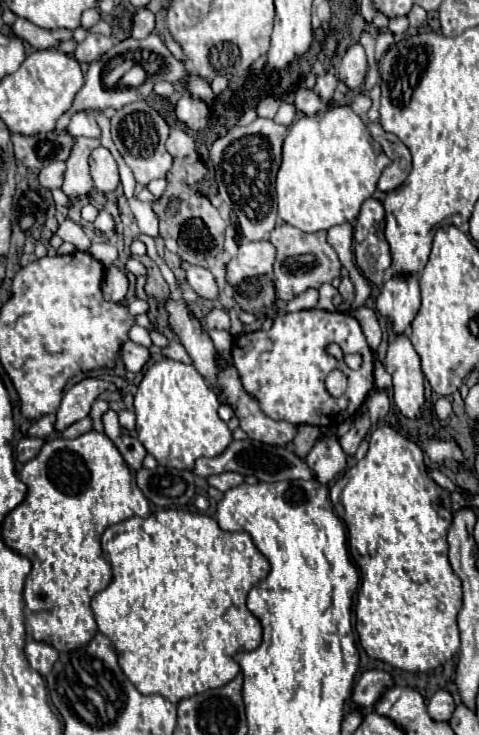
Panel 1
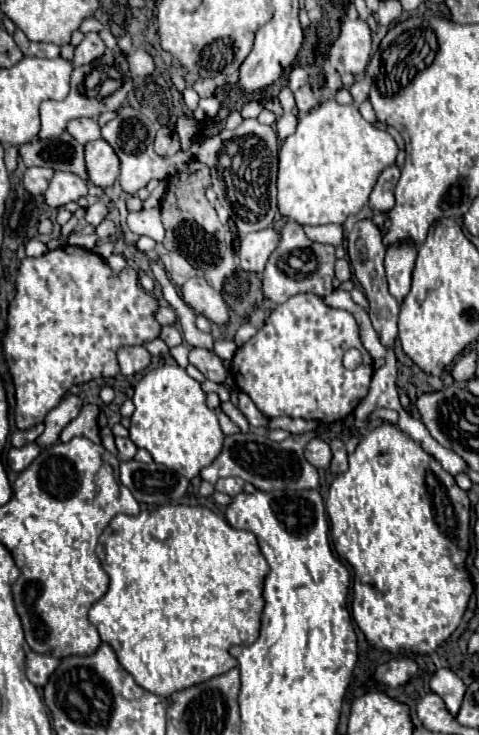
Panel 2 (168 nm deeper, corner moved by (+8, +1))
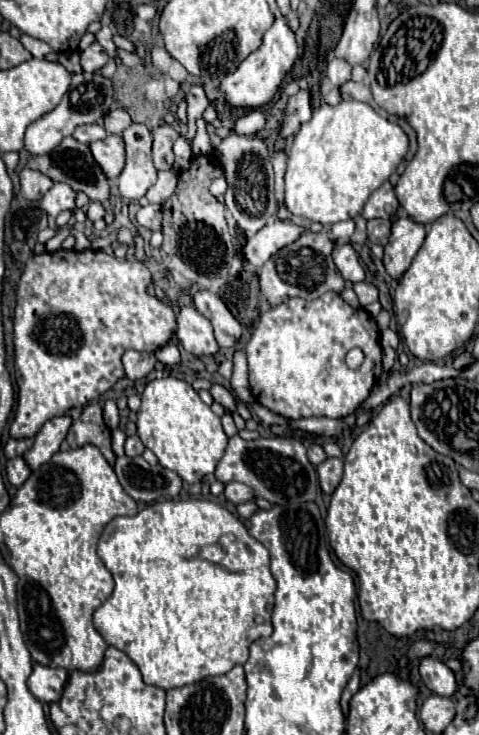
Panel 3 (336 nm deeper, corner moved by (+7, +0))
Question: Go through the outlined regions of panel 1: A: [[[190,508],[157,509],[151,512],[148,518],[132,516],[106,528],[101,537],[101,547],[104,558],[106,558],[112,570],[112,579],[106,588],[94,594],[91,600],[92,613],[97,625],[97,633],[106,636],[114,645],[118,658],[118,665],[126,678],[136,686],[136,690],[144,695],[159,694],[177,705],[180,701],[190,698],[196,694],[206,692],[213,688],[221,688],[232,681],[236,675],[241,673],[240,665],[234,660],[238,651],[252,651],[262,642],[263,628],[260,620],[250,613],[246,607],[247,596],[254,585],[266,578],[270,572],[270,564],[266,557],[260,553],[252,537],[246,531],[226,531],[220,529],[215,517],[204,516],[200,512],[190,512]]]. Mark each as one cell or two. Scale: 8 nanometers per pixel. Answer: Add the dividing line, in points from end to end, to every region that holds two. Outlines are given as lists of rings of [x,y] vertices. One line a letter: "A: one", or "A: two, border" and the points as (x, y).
A: one

